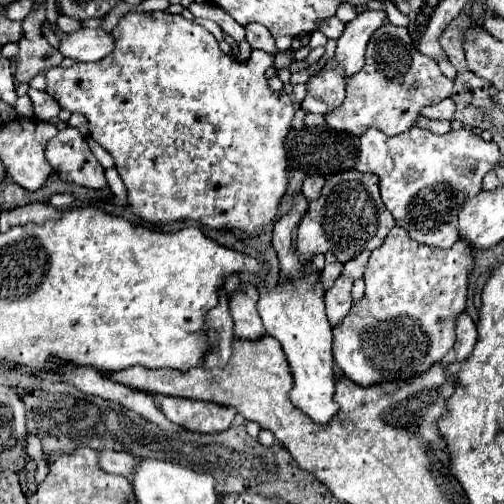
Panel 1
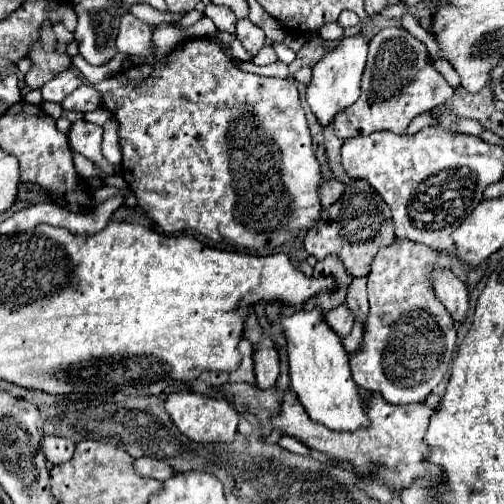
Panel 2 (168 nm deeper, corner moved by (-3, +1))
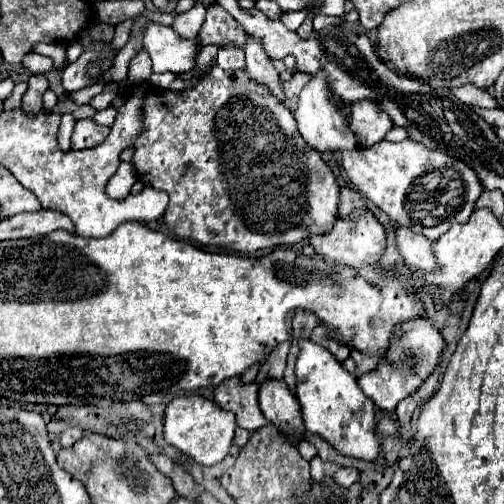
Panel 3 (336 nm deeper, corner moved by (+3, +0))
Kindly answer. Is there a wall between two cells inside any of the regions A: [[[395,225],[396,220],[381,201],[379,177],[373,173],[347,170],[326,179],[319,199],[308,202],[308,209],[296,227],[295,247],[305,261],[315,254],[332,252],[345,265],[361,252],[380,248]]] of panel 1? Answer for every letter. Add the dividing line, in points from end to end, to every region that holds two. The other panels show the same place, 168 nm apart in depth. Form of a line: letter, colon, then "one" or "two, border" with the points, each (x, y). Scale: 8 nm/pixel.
A: one

